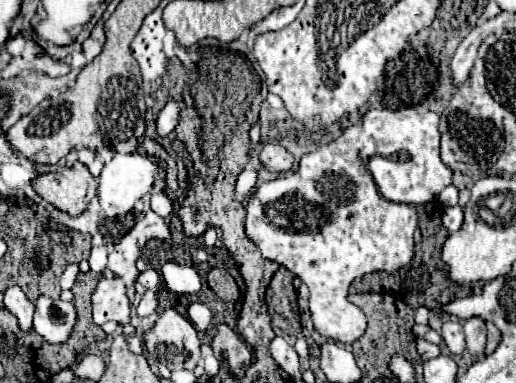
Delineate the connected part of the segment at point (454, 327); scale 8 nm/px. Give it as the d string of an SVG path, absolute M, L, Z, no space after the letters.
M445 321L443 323L443 341L447 343L447 347L453 355L463 353L463 349L465 349L463 325L459 321Z

